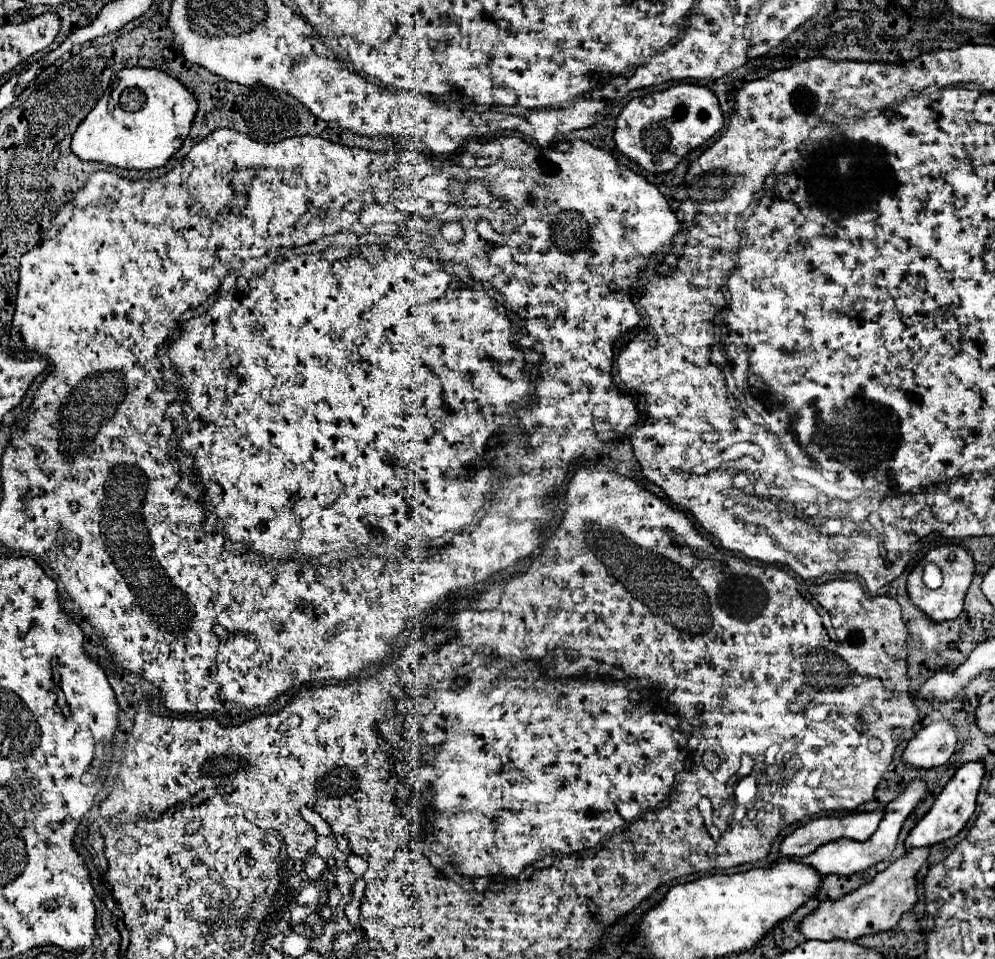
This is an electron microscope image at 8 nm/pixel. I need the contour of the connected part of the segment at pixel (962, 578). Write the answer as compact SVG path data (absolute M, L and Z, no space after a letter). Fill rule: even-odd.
M945 544L945 546L939 546L939 548L933 548L909 574L909 580L907 580L907 592L909 592L909 598L911 602L921 610L925 612L933 622L945 622L945 620L955 620L961 612L963 612L963 600L965 600L965 594L967 594L967 588L973 580L973 572L975 572L975 560L971 556L971 552L963 546L957 546L957 544ZM927 562L933 562L939 566L941 574L943 574L943 586L937 588L937 590L931 590L923 584L923 568Z

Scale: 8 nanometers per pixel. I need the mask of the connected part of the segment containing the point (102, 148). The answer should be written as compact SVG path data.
M125 68L113 76L111 88L107 88L103 98L77 126L71 150L81 160L103 162L119 168L161 168L187 138L195 112L197 102L179 80L157 68Z

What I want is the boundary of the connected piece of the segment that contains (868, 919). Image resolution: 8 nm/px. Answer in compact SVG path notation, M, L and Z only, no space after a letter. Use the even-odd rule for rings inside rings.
M915 848L909 854L905 854L903 858L889 864L885 870L877 872L877 876L869 884L863 884L861 888L857 888L857 890L853 890L853 892L849 892L849 894L845 894L837 900L823 900L809 916L805 916L799 922L799 932L805 936L805 940L825 940L825 942L829 942L829 940L857 940L865 934L875 934L875 932L881 932L881 930L895 928L901 914L911 910L913 904L917 902L915 876L917 876L919 868L923 866L923 862L927 860L927 854L929 854L929 848Z

